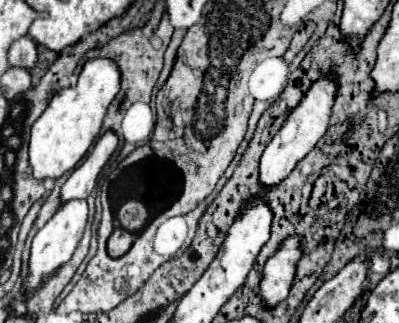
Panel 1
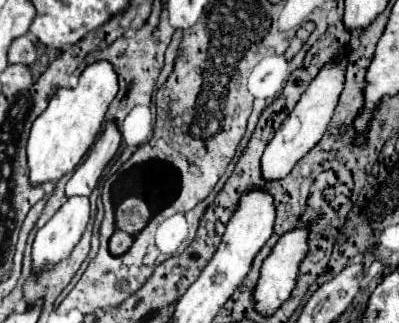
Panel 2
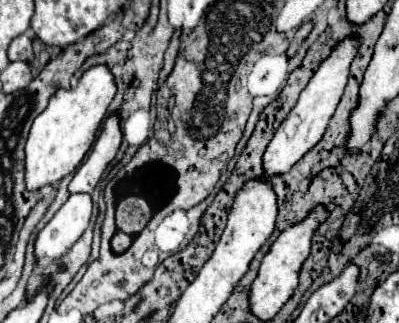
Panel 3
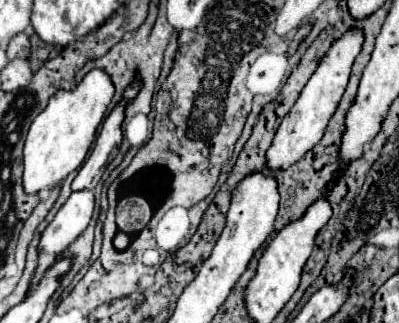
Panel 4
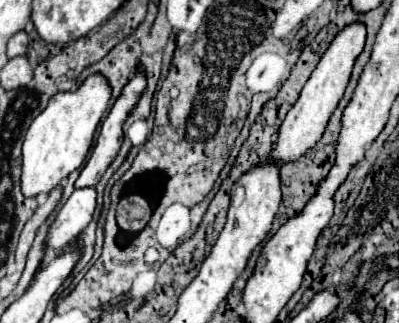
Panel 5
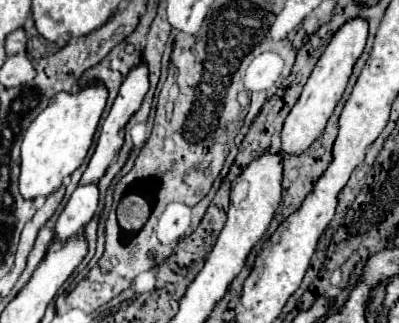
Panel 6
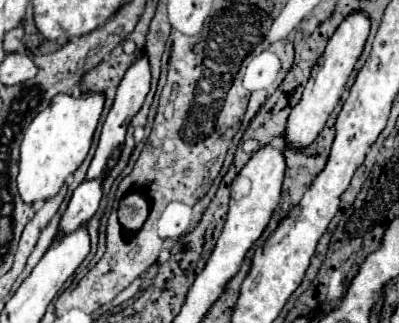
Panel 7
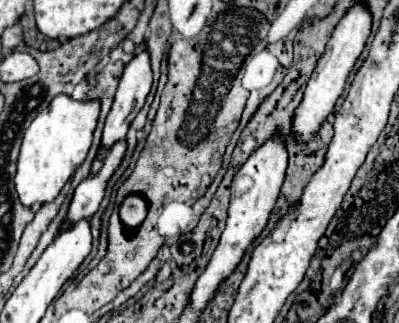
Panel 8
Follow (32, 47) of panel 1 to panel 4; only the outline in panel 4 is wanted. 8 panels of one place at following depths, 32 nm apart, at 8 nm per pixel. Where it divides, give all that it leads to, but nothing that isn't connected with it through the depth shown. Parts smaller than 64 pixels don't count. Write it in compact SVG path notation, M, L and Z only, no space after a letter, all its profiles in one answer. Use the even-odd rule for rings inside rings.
M20 32L8 44L8 58L14 60L14 58L28 58L28 56L30 56L30 40L24 32Z

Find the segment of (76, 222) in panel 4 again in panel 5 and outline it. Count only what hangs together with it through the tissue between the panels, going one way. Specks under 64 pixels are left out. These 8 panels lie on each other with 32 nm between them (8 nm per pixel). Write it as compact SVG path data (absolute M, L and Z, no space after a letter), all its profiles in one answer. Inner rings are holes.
M78 188L58 212L46 240L48 250L60 250L70 244L92 220L96 210L96 188Z

